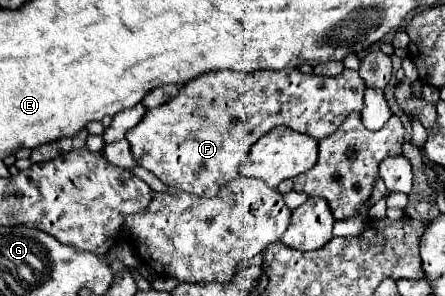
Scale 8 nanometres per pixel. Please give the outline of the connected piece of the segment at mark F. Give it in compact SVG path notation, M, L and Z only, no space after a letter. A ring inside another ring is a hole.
M297 68L283 70L257 70L257 72L233 72L219 70L207 72L185 86L181 86L179 96L167 104L147 110L143 120L127 132L131 152L137 162L151 170L163 184L179 188L183 192L213 198L217 192L239 176L239 164L245 160L249 148L275 126L287 126L295 132L307 134L321 140L337 130L341 120L349 112L359 112L363 104L365 82L355 70L343 70L335 78L323 78L315 74L303 74Z

